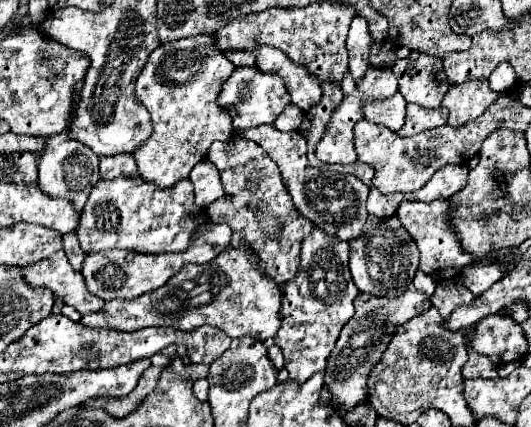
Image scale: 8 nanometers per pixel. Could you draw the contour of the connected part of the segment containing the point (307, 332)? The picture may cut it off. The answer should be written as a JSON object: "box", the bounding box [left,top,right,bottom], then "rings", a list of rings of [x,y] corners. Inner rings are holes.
{"box":[275,227,359,383],"rings":[[[313,227],[313,231],[303,239],[299,271],[283,287],[283,299],[281,299],[281,309],[279,309],[281,327],[275,335],[275,345],[285,355],[285,369],[289,371],[289,377],[297,383],[304,383],[315,371],[325,369],[325,361],[329,357],[329,351],[335,347],[339,331],[353,317],[353,299],[359,295],[359,291],[351,279],[347,263],[349,263],[347,241],[341,241],[335,235],[321,231],[319,227]]]}

